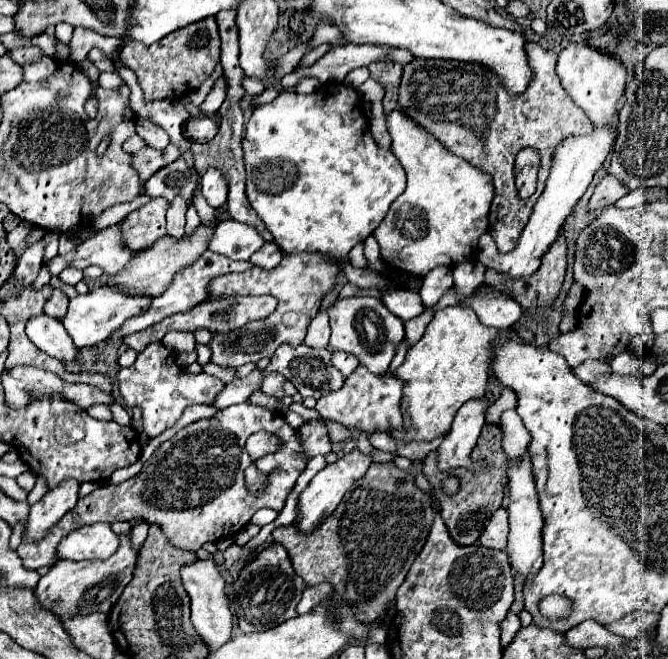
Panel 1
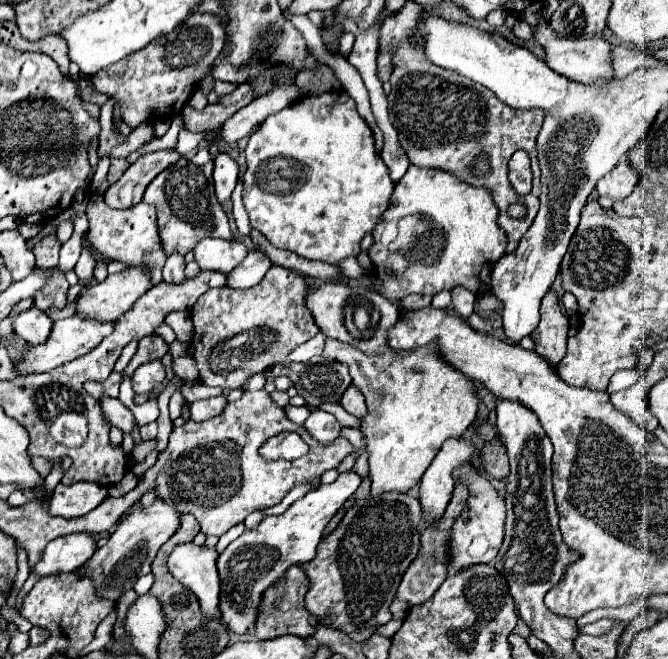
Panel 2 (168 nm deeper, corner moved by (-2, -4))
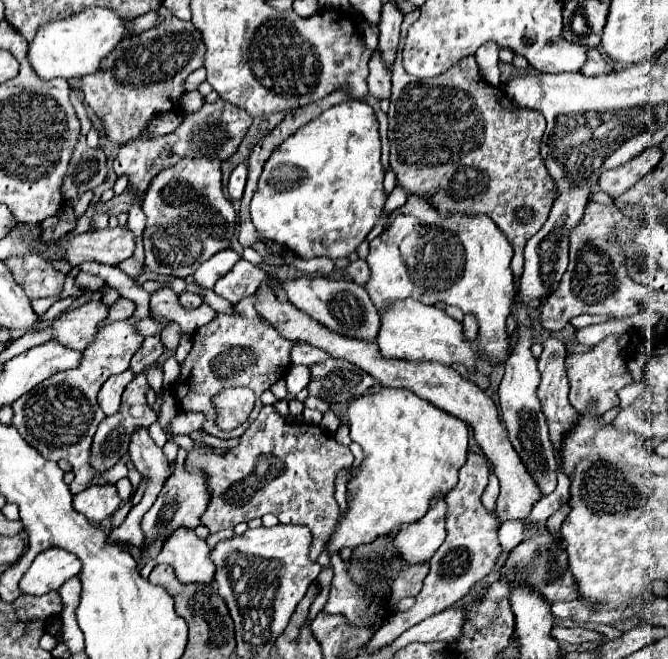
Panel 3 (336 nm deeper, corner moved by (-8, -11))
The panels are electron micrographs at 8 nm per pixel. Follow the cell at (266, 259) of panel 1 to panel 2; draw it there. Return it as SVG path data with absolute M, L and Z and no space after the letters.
M251 250L247 254L247 258L243 260L243 264L239 264L239 268L235 268L233 272L227 274L227 286L231 286L231 288L251 288L251 286L255 286L263 280L263 276L267 274L267 270L271 266L273 266L271 260L263 252Z

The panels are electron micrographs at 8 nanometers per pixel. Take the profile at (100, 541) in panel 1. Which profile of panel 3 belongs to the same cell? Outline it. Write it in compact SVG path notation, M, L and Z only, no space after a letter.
M47 549L35 557L31 567L19 579L19 589L27 595L45 595L75 577L79 569L81 563L77 563L77 557L69 555L69 551Z

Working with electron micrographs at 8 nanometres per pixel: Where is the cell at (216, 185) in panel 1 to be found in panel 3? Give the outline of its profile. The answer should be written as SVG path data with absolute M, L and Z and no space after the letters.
M241 163L233 169L231 179L227 183L227 191L229 191L231 199L241 199L243 189L245 189L245 181L247 181L247 163Z

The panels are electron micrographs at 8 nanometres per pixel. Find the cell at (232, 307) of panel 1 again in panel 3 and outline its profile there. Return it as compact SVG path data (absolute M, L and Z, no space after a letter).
M147 369L137 375L129 387L123 391L123 399L121 399L121 407L119 407L119 413L111 415L111 417L105 417L101 421L101 425L97 427L97 433L93 437L93 447L91 447L91 457L89 457L89 465L97 471L97 473L105 473L109 471L129 449L129 441L131 441L131 435L135 433L135 429L143 427L143 429L149 429L155 421L157 421L157 415L155 411L147 405L147 399L145 399L145 393L149 389L147 385L147 379L145 379L145 373Z

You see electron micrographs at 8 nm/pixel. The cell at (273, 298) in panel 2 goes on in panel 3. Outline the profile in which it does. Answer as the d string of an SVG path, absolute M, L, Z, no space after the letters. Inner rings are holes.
M253 295L239 301L235 307L239 311L239 315L223 315L219 313L217 319L213 319L209 325L199 327L193 335L193 347L189 351L189 355L185 357L185 361L181 363L181 371L179 377L173 383L173 397L177 401L177 405L183 411L195 411L195 413L203 413L205 415L205 423L203 423L203 431L209 435L215 435L219 439L233 439L233 437L241 437L247 431L247 425L259 415L259 409L263 407L263 403L259 401L261 393L265 389L269 389L277 379L281 379L287 371L289 363L289 351L293 347L293 343L289 343L285 337L277 335L277 331L273 331L273 327L269 327L269 323L265 323L253 307ZM223 387L249 387L255 397L255 409L251 411L251 417L247 419L245 425L223 433L221 429L217 429L217 425L213 425L213 405L211 399L213 395L217 395L217 391L221 391Z

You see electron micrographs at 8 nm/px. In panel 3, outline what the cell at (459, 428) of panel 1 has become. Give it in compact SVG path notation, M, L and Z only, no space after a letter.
M445 497L437 499L421 523L401 527L395 535L393 545L397 557L405 565L427 563L445 539Z

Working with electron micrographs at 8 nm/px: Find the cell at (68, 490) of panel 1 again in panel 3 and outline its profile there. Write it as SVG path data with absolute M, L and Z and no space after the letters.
M115 485L89 487L73 497L73 507L89 521L101 523L105 517L113 515L121 507L121 499L117 495Z

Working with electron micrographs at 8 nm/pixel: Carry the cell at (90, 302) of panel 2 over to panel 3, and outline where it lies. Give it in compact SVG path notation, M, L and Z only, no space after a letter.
M101 301L97 303L85 303L77 309L71 309L67 313L61 313L53 323L53 341L61 343L63 347L83 351L85 343L93 339L93 335L99 331L99 323L107 317L109 307Z

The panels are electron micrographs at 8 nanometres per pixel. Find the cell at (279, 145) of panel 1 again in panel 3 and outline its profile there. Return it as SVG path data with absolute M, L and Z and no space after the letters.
M343 101L273 151L251 201L257 231L303 259L349 257L377 223L383 205L379 121L367 101Z

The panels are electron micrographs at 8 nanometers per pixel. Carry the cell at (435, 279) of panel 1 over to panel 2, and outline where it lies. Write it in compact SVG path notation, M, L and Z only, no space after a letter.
M441 290L433 296L431 300L433 308L451 308L451 292L449 290Z

